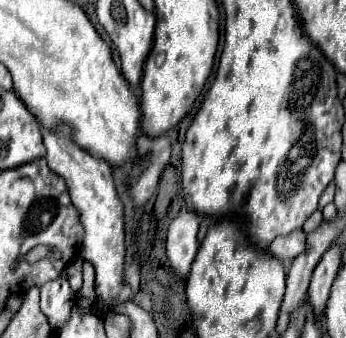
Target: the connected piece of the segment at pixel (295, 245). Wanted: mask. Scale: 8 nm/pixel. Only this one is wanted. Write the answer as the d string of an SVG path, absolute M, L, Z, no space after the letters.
M299 229L299 231L293 231L285 237L279 237L271 243L269 247L269 253L277 259L295 259L297 255L301 255L307 247L307 239L305 239L305 233Z

